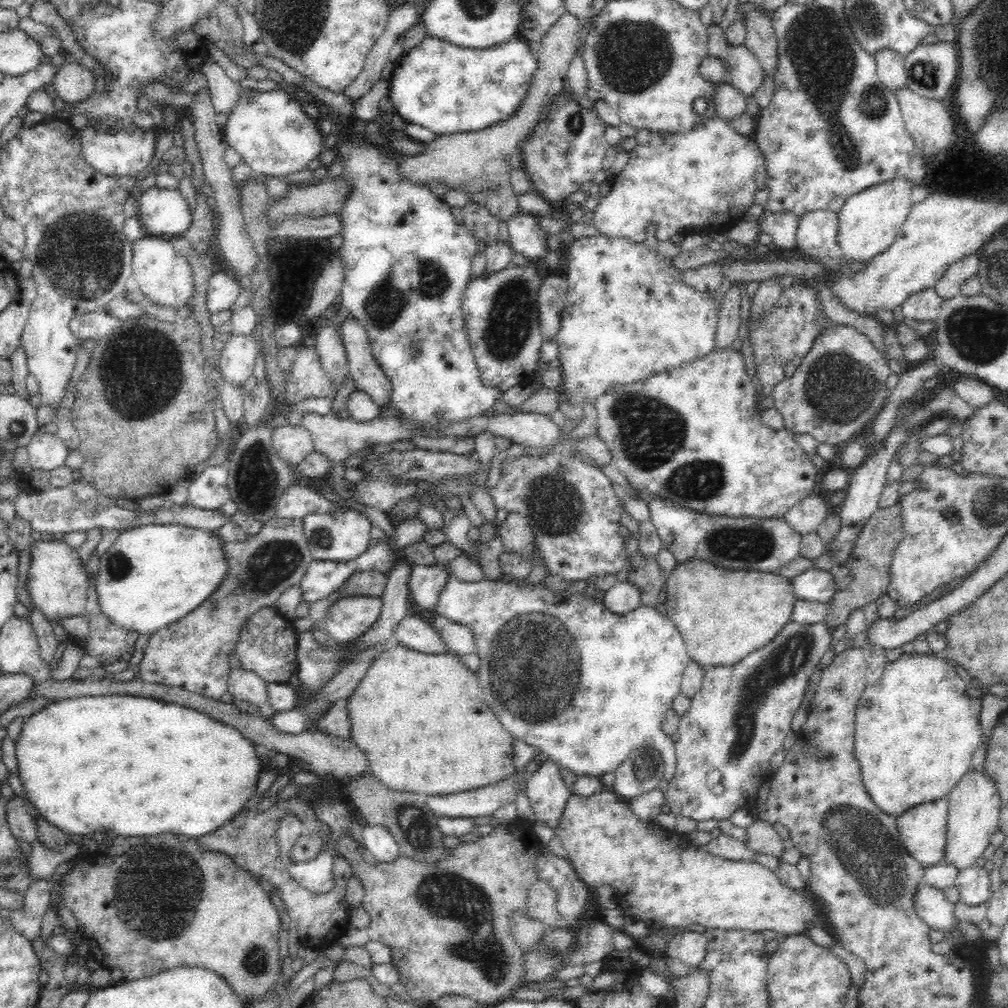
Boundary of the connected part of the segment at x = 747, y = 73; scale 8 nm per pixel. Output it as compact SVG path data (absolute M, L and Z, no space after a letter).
M714 23L707 26L707 35L707 54L722 61L731 76L731 84L747 97L758 90L762 86L765 72L756 55L745 44L731 45L723 29Z

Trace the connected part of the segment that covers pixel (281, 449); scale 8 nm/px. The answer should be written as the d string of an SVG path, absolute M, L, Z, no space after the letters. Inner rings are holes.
M300 424L275 427L271 443L276 455L290 466L300 464L314 451L310 433Z

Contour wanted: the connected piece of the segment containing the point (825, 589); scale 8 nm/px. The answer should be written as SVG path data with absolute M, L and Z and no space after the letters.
M815 566L797 574L791 579L791 583L797 600L828 603L839 592L832 573Z

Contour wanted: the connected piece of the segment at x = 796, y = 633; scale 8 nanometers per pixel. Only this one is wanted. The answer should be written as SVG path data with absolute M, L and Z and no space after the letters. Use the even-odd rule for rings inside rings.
M791 620L776 638L753 650L736 664L705 668L700 690L692 695L688 712L679 718L679 725L671 734L675 746L676 772L668 780L668 788L664 789L669 813L676 818L688 817L696 822L729 820L732 814L742 808L753 813L757 804L756 794L763 780L770 775L770 760L783 748L783 740L791 730L792 716L805 698L810 675L831 645L833 631L824 621L801 625Z

